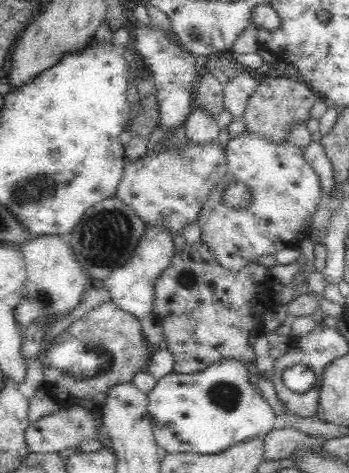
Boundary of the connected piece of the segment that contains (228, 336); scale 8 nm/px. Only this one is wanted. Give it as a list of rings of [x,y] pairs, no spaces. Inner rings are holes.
[[[201,241],[193,246],[187,245],[185,250],[177,251],[169,267],[157,279],[153,302],[153,314],[162,328],[165,348],[171,352],[175,361],[174,372],[180,374],[200,372],[222,359],[252,362],[256,354],[249,342],[250,334],[263,328],[264,316],[274,306],[270,283],[265,266],[258,263],[247,264],[239,272],[230,272],[222,268],[215,261],[209,248]]]

